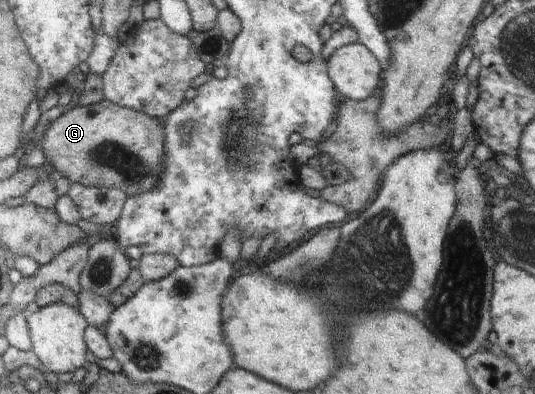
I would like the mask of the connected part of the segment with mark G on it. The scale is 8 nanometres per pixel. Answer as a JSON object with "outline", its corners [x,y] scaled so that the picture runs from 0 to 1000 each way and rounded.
{"outline":[[[196,251],[178,266],[131,266],[120,289],[93,310],[75,353],[73,378],[82,391],[84,411],[92,411],[105,434],[105,447],[121,447],[135,462],[161,472],[221,477],[243,497],[262,497],[295,467],[295,447],[307,416],[307,325],[301,302],[277,294],[267,284],[209,264]]]}

